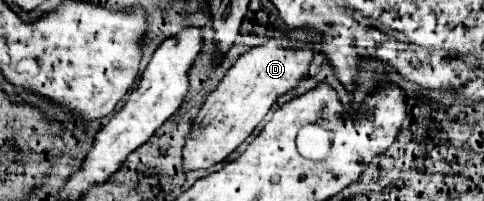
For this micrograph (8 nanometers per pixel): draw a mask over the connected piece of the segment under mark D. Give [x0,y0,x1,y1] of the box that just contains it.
[182,39,314,171]

